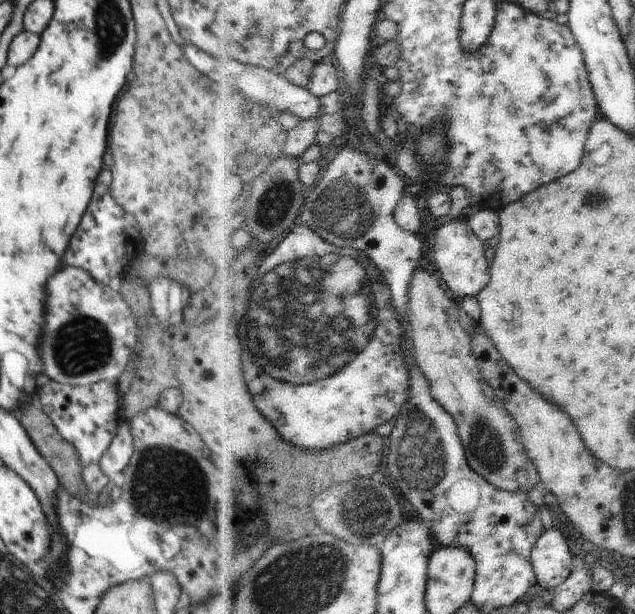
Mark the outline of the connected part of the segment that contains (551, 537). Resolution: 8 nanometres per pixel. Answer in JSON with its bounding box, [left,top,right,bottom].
[533,529,574,589]

